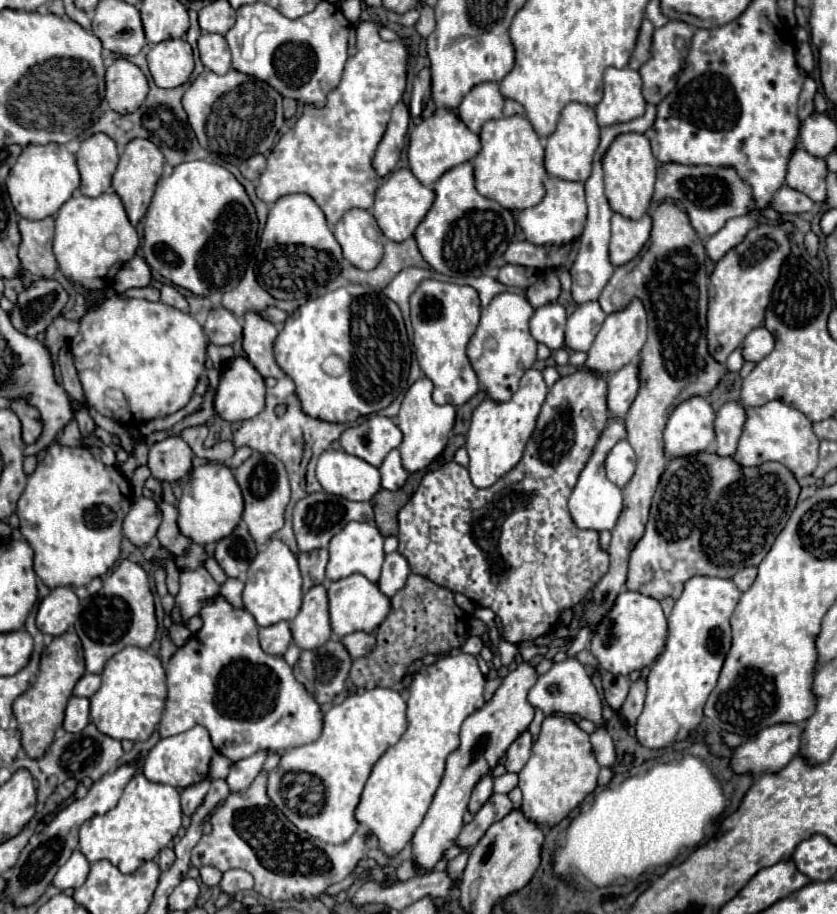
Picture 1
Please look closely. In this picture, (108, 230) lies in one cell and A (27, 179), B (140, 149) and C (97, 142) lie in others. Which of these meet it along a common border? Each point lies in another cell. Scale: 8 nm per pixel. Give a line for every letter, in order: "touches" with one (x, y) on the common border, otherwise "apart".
A: touches (64, 202)
B: touches (124, 209)
C: touches (92, 196)

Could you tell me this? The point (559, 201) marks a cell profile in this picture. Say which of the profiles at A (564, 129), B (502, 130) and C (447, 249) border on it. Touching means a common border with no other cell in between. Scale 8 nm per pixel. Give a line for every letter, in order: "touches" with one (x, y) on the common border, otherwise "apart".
A: touches (565, 179)
B: touches (539, 201)
C: touches (516, 223)

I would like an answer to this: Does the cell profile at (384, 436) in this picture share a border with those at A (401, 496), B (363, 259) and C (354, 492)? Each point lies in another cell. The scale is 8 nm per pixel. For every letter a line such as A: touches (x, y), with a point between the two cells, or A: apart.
A: apart
B: apart
C: touches (359, 458)

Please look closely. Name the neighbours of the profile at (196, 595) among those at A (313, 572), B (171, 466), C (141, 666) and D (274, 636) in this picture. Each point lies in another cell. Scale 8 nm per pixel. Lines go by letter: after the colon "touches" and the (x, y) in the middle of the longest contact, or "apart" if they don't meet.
A: apart
B: apart
C: apart
D: apart

